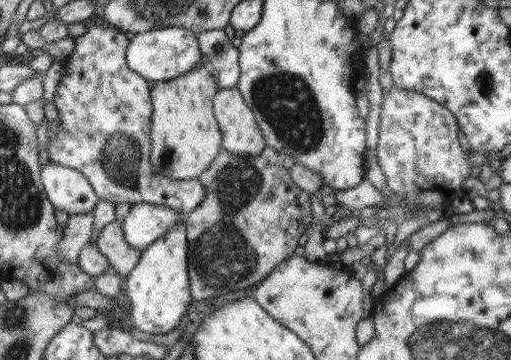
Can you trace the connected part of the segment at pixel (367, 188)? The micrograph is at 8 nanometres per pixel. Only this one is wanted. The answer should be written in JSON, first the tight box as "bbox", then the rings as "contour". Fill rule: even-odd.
{"bbox":[333,179,387,214],"contour":[[[366,179],[362,180],[358,186],[348,190],[340,190],[333,196],[336,197],[339,204],[347,206],[349,214],[357,213],[365,207],[387,206],[385,193],[372,186]]]}

